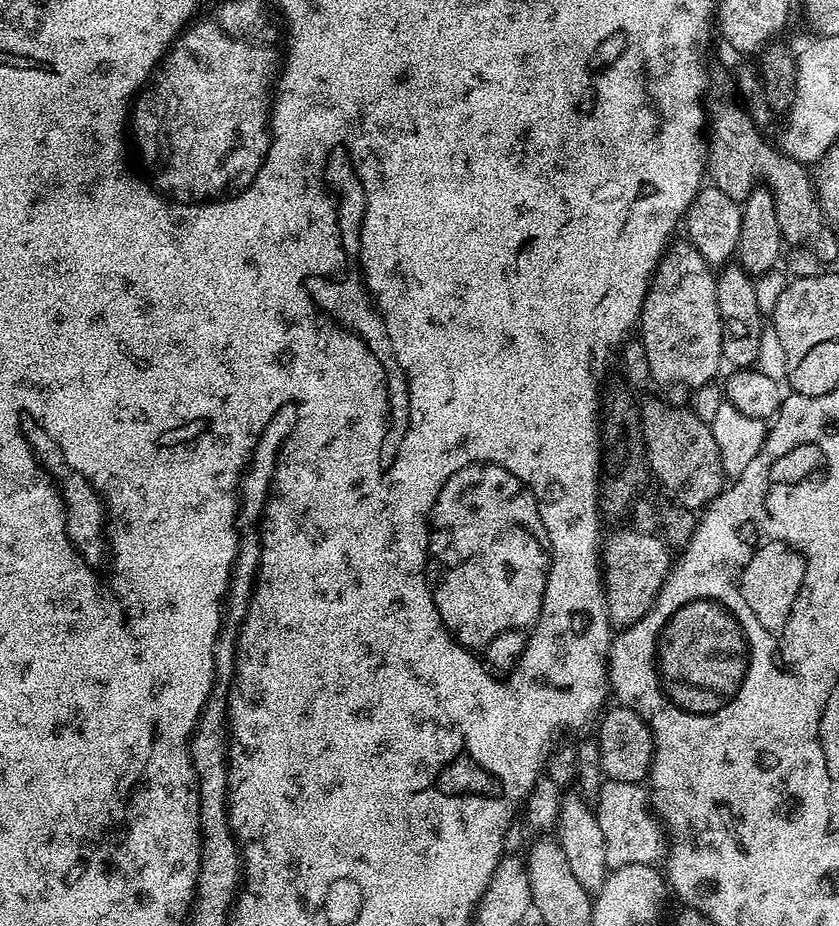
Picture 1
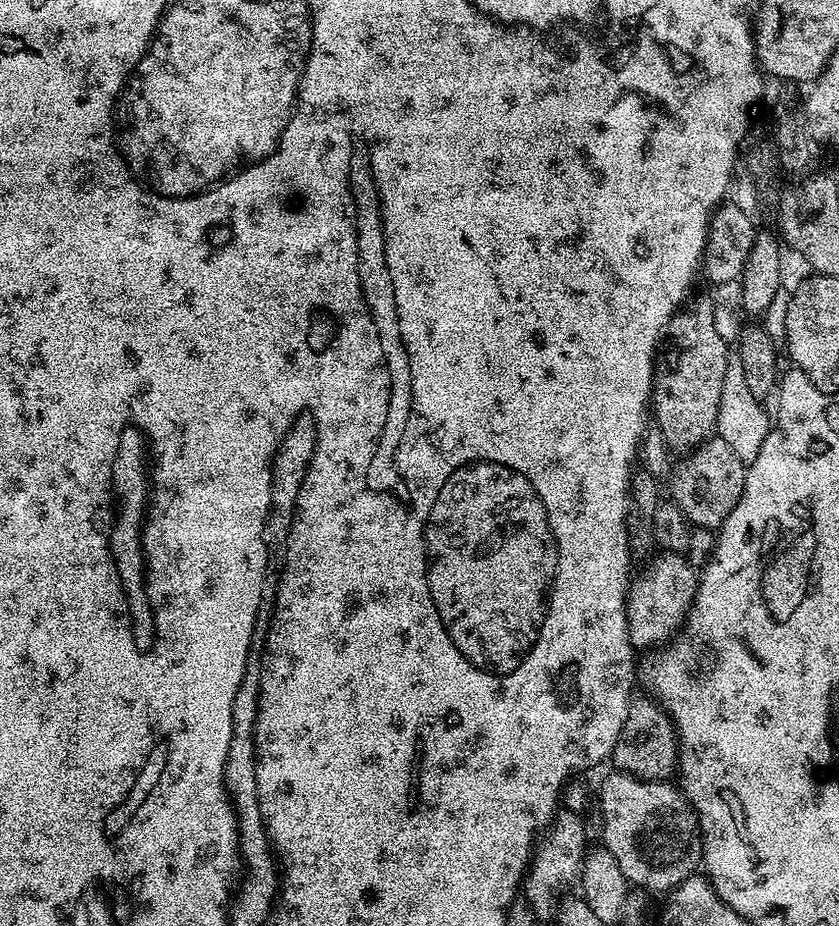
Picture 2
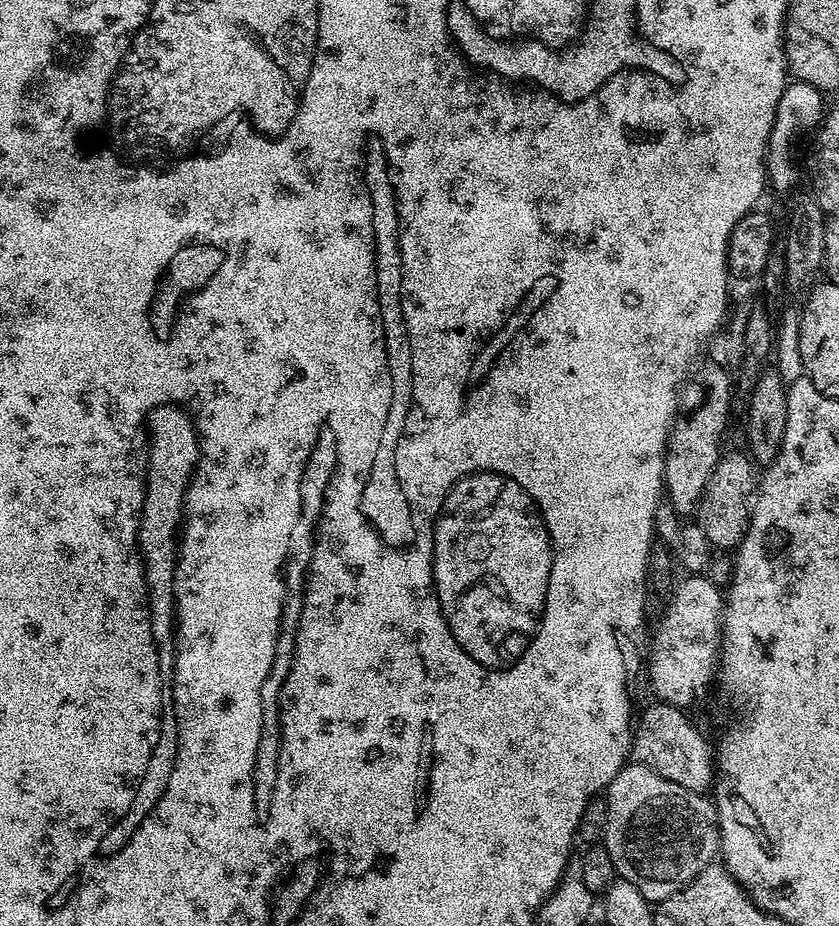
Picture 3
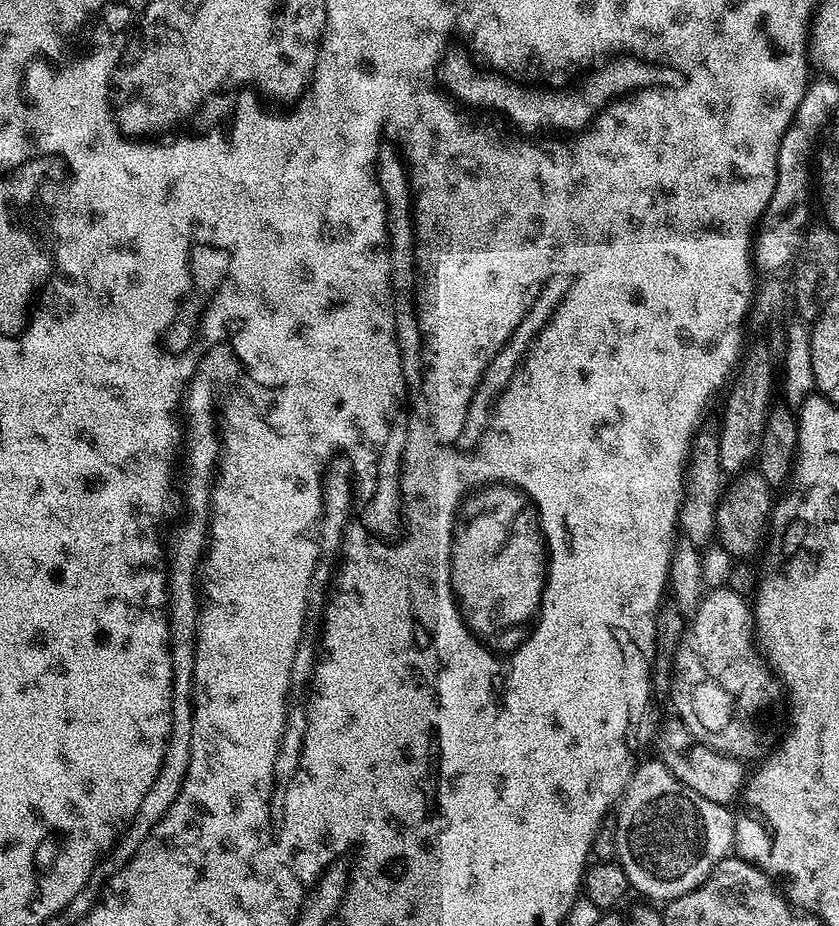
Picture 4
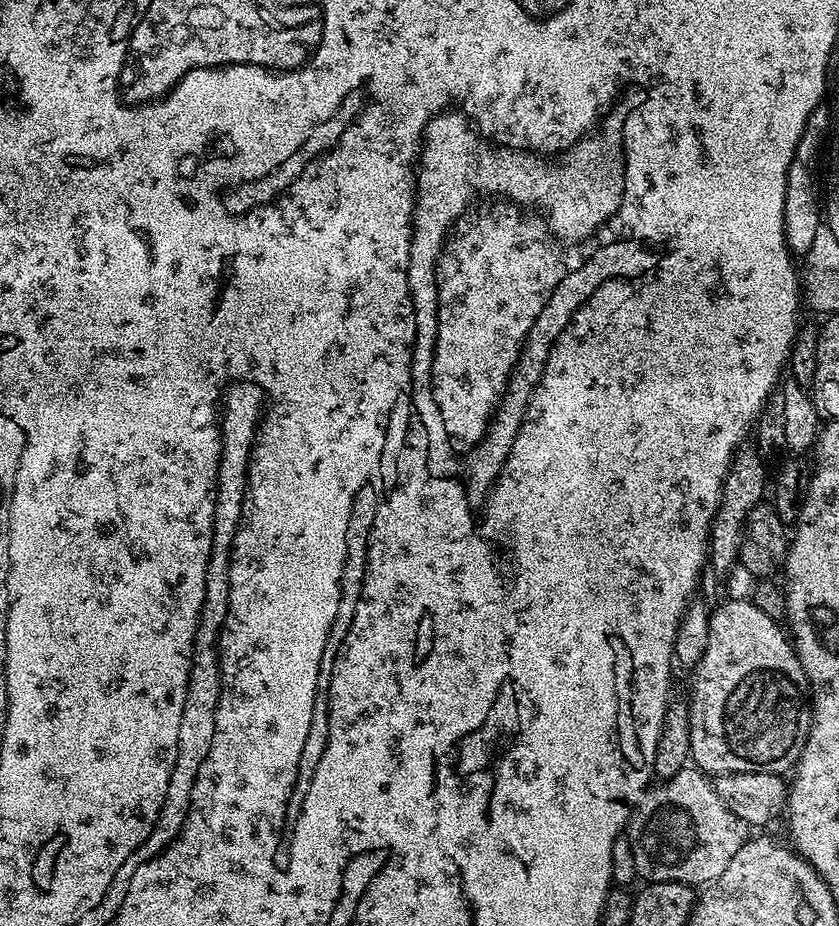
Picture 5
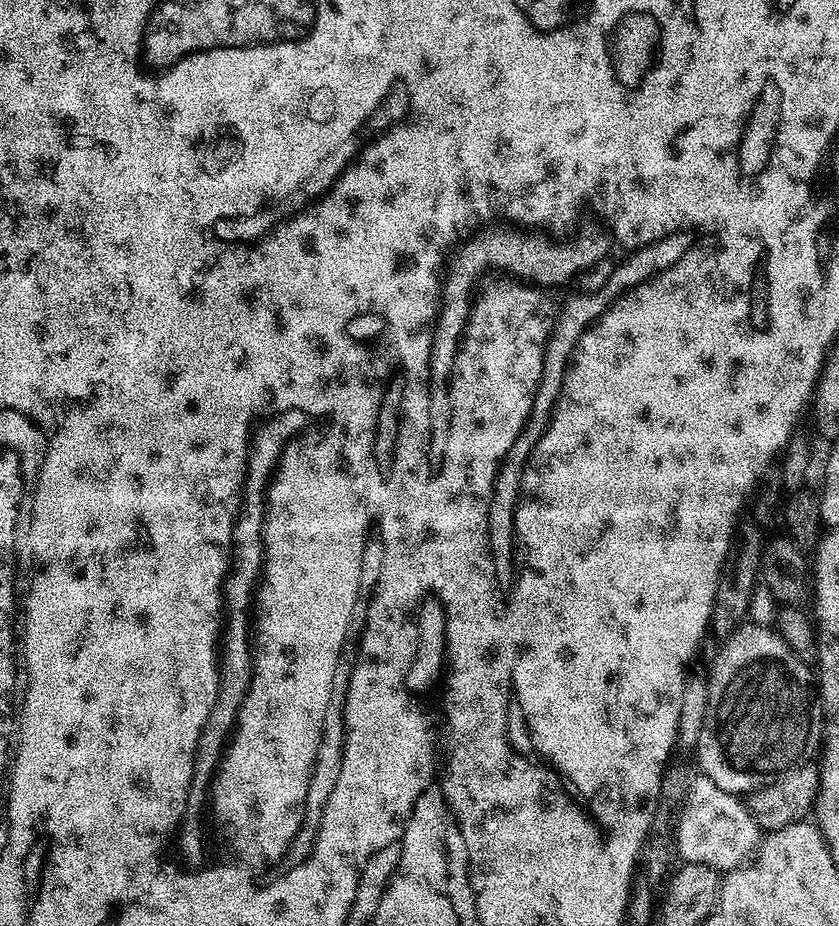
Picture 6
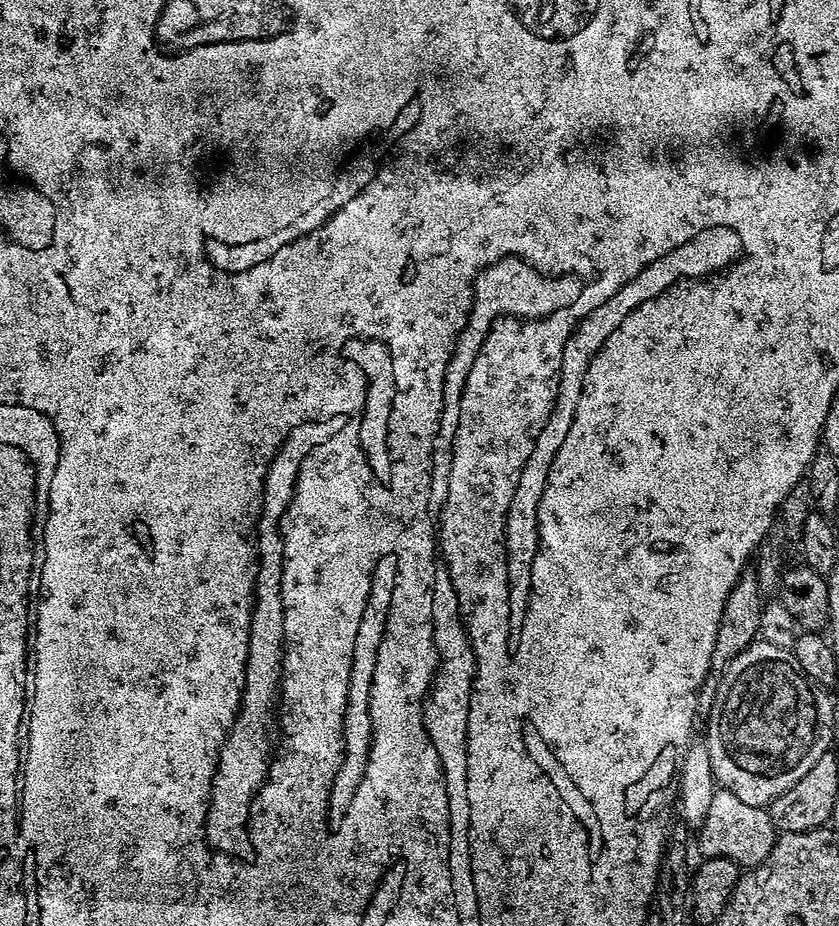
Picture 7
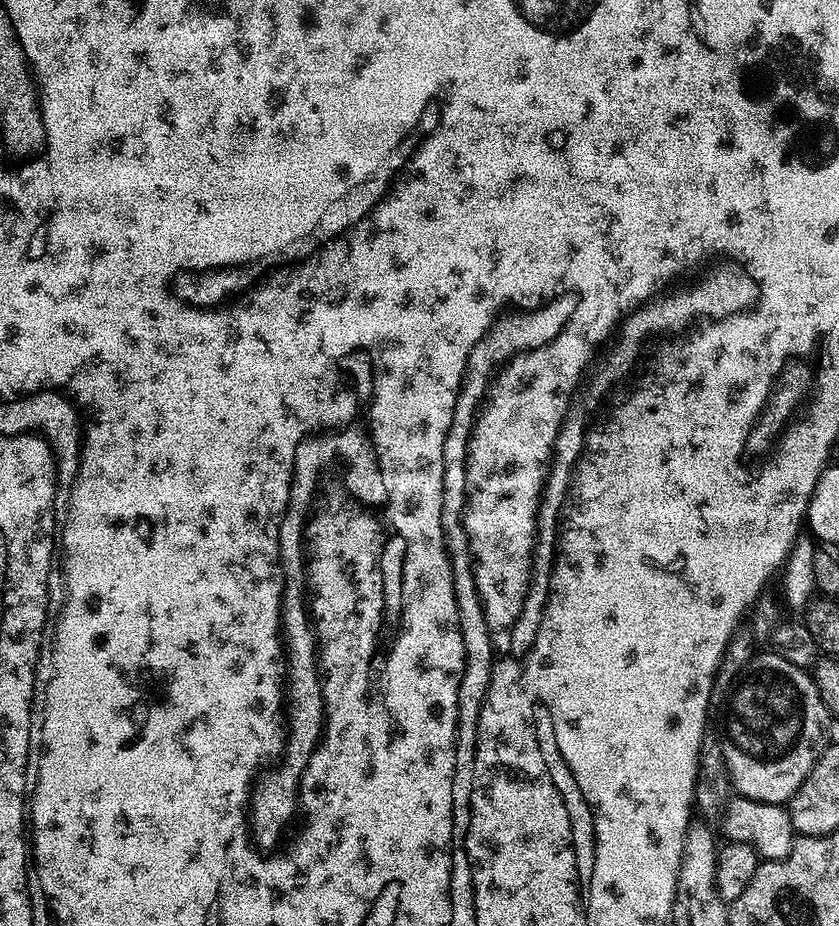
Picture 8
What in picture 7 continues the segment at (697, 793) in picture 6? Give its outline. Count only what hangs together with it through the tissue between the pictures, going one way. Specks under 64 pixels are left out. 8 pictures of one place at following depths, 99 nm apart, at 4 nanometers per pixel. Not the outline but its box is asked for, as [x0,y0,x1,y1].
[698,790,777,870]

